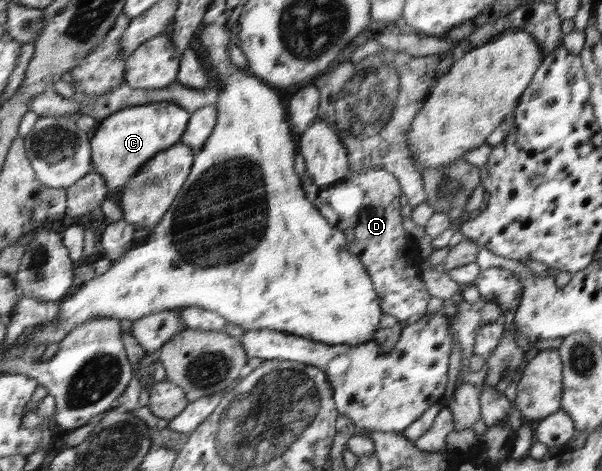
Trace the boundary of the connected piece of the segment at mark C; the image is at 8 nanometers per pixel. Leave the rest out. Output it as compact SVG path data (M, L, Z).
M160 101L124 107L104 120L97 123L93 132L93 162L94 169L106 182L113 194L122 190L125 183L134 177L140 167L156 153L176 146L185 134L191 119L188 109L176 105L174 101Z

